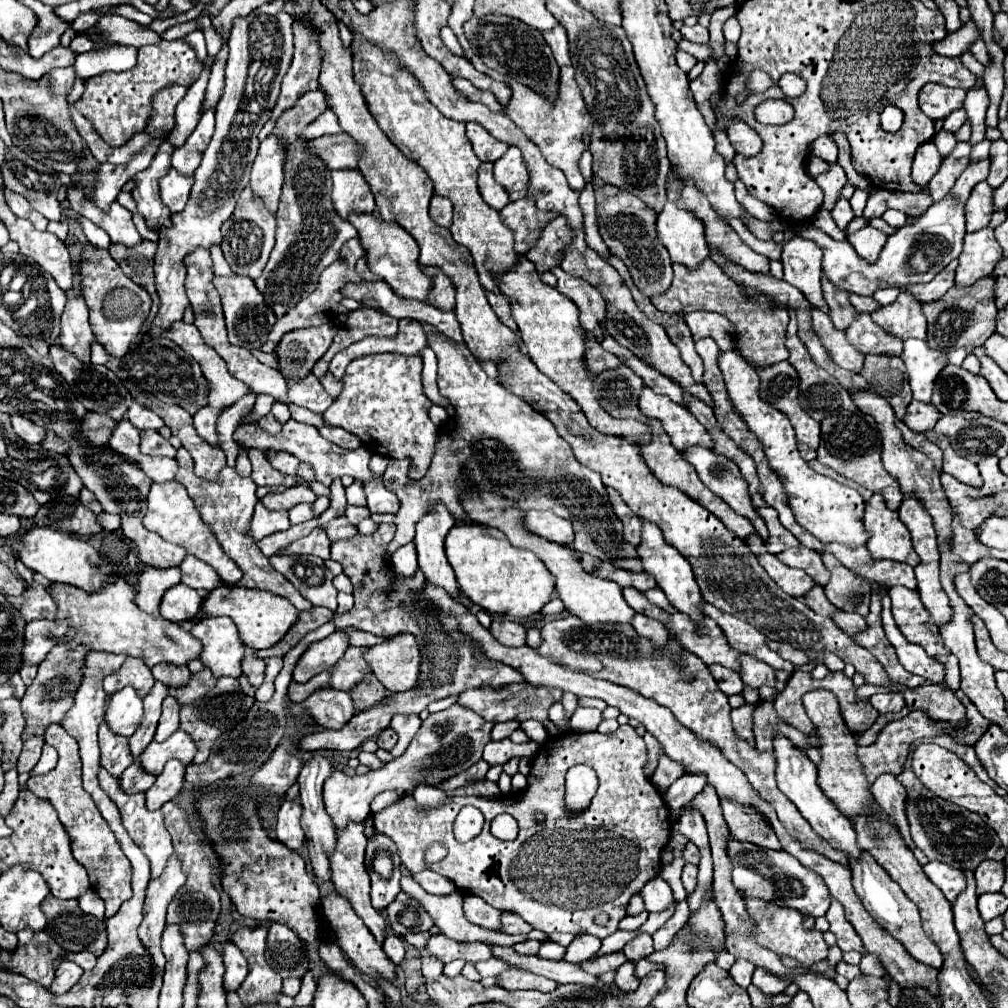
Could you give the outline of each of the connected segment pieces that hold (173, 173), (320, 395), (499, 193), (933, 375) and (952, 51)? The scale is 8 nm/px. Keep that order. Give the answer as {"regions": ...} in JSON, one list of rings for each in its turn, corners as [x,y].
{"regions":[[[[169,169],[167,175],[161,177],[161,199],[169,207],[169,211],[179,213],[183,211],[189,191],[191,191],[193,175],[181,175],[177,169]]],[[[309,373],[305,379],[289,379],[287,381],[287,399],[279,403],[293,403],[299,407],[307,407],[315,413],[323,413],[327,411],[327,407],[333,403],[333,399],[323,391],[323,387],[319,387],[319,379]]],[[[481,163],[477,187],[479,187],[479,193],[481,193],[483,201],[491,209],[497,209],[499,211],[499,209],[503,209],[509,203],[509,195],[493,179],[493,165],[491,163]]],[[[907,339],[903,349],[903,363],[907,367],[909,385],[913,391],[913,399],[921,403],[931,403],[933,387],[943,371],[943,367],[955,363],[961,365],[965,359],[965,351],[955,351],[955,355],[943,355],[941,351],[933,351],[925,341],[921,339]]],[[[967,21],[963,23],[955,33],[949,33],[943,41],[939,43],[933,43],[933,51],[937,55],[943,55],[943,57],[959,57],[963,55],[965,51],[971,49],[971,45],[981,39],[981,31],[979,27],[975,25],[975,21]]]]}

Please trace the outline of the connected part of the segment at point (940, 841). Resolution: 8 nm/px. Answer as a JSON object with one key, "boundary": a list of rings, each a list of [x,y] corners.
{"boundary":[[[907,759],[905,769],[901,775],[897,775],[897,781],[907,789],[909,801],[907,801],[907,817],[911,825],[911,837],[915,845],[931,859],[941,861],[947,865],[953,865],[961,871],[975,871],[981,861],[1003,861],[1007,851],[1001,845],[999,837],[991,827],[987,827],[979,815],[953,805],[949,801],[941,801],[931,791],[927,791],[921,781],[915,777],[911,769],[911,759]]]}

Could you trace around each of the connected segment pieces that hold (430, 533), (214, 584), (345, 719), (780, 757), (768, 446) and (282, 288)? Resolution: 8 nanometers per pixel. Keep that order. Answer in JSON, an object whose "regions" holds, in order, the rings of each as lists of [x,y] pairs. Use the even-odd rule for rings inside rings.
{"regions":[[[[433,505],[417,523],[415,545],[419,553],[419,569],[429,583],[441,585],[449,595],[457,595],[457,579],[445,555],[445,535],[455,525],[453,515],[445,505]]],[[[187,555],[181,563],[181,583],[201,591],[213,591],[221,585],[221,579],[207,563],[201,563],[197,557]]],[[[323,687],[309,695],[305,701],[291,705],[289,713],[295,719],[313,719],[325,729],[341,729],[349,723],[355,709],[351,707],[351,697],[347,691]]],[[[785,735],[773,737],[773,751],[775,751],[775,761],[777,761],[777,769],[775,769],[777,787],[793,801],[793,805],[809,821],[809,825],[813,827],[813,831],[819,837],[823,837],[831,847],[841,849],[849,857],[859,857],[861,849],[859,849],[857,839],[855,839],[853,823],[845,815],[841,815],[841,811],[831,803],[831,799],[827,799],[827,795],[823,795],[821,787],[817,785],[815,763],[809,761],[809,757],[801,749],[797,749]]],[[[735,351],[721,353],[719,367],[723,371],[725,385],[727,385],[727,391],[729,391],[729,397],[733,401],[735,409],[741,413],[743,421],[757,435],[757,439],[763,443],[765,457],[767,457],[771,469],[783,481],[783,485],[789,493],[789,505],[795,513],[797,523],[801,527],[805,527],[809,533],[813,533],[823,543],[841,543],[849,549],[857,549],[857,547],[867,545],[869,533],[863,527],[863,509],[865,509],[863,497],[855,489],[845,487],[829,477],[815,473],[801,459],[801,455],[797,451],[795,433],[793,433],[789,419],[781,411],[775,411],[769,403],[765,403],[759,397],[759,391],[757,391],[759,377],[757,377],[755,369],[739,353],[735,353]]],[[[309,91],[277,117],[271,131],[271,135],[277,135],[285,147],[285,181],[277,211],[277,243],[263,269],[263,275],[255,279],[255,285],[277,317],[283,317],[305,295],[315,291],[321,271],[339,259],[339,251],[345,241],[357,237],[355,227],[341,219],[333,207],[331,171],[321,159],[307,153],[305,141],[299,141],[297,137],[301,129],[315,121],[323,111],[327,111],[325,95],[319,91]]]]}

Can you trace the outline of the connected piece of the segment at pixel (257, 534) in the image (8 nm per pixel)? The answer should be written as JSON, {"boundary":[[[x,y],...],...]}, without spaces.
{"boundary":[[[263,503],[255,505],[253,519],[247,527],[247,535],[251,535],[255,541],[261,541],[265,535],[287,531],[291,527],[287,511],[269,511]]]}

